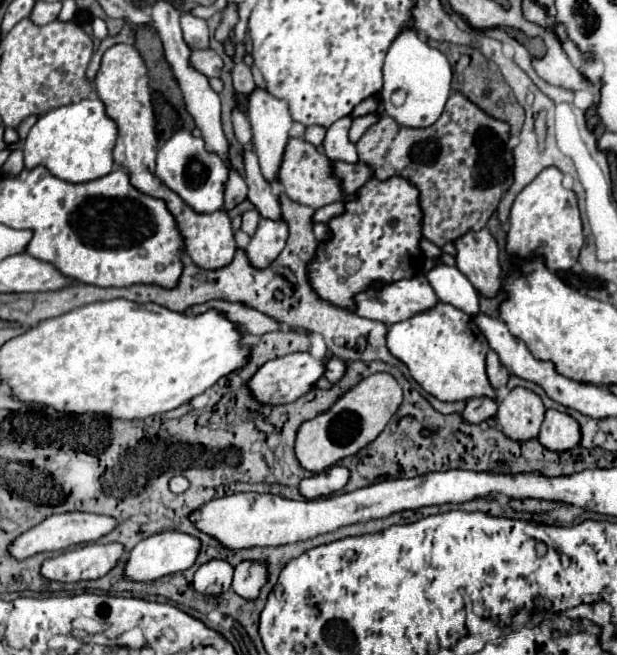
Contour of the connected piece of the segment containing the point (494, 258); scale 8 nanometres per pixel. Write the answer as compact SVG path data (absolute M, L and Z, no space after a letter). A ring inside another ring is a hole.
M488 229L470 231L454 241L456 267L482 295L496 295L502 285L500 249Z

